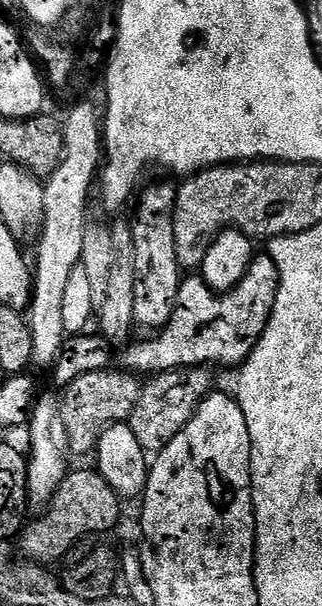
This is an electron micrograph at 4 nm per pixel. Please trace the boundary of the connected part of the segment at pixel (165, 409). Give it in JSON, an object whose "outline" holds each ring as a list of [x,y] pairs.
{"outline":[[[204,368],[169,370],[157,373],[153,377],[156,379],[149,386],[147,383],[143,387],[140,399],[136,402],[136,407],[132,409],[130,425],[140,443],[144,445],[145,451],[163,450],[174,440],[176,433],[184,429],[184,425],[195,414],[197,406],[208,397],[213,389],[212,378],[208,373],[209,371]]]}

